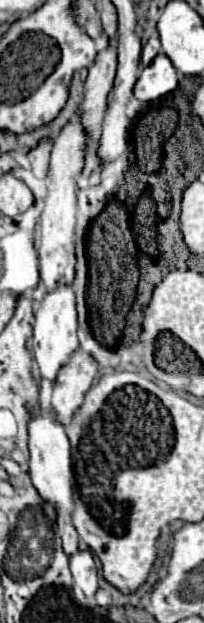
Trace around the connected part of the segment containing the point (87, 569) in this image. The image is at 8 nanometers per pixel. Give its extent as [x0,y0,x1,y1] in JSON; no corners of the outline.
[70,549,98,595]

